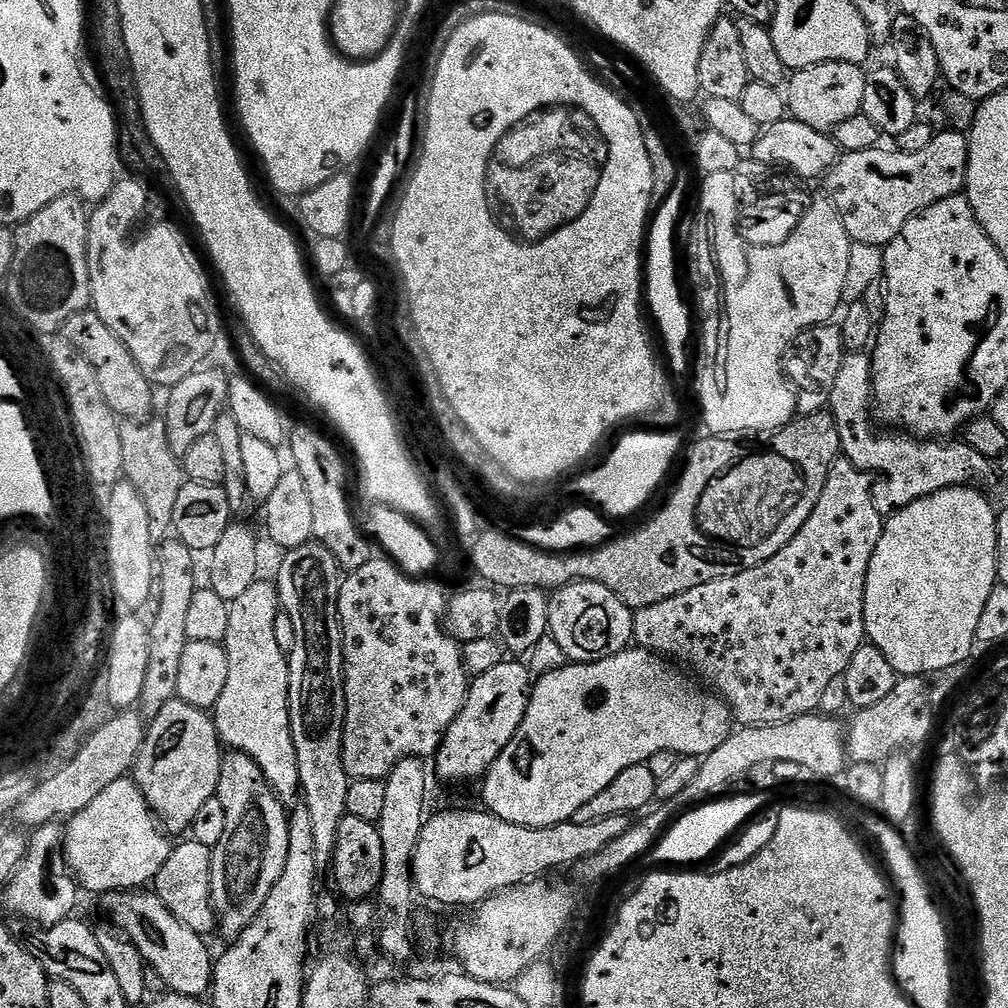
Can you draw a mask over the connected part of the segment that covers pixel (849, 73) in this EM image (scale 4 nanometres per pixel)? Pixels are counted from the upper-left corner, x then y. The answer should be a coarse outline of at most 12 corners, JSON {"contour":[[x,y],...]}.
{"contour":[[858,64],[793,71],[791,119],[831,133],[861,115],[867,81]]}

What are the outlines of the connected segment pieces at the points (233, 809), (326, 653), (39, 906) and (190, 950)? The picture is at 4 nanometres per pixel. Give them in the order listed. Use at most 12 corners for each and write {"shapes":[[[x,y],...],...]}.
{"shapes":[[[252,758],[222,759],[212,908],[231,942],[270,898],[286,806]],[[283,553],[288,709],[317,869],[346,815],[342,569]],[[62,828],[31,833],[3,885],[4,908],[37,926],[61,924],[78,885],[62,855]],[[152,890],[104,912],[168,992],[203,997],[214,956]]]}

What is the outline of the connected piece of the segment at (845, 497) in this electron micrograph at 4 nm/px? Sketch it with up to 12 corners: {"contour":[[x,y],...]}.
{"contour":[[832,463],[774,558],[635,609],[745,729],[815,713],[866,643],[884,521]]}

